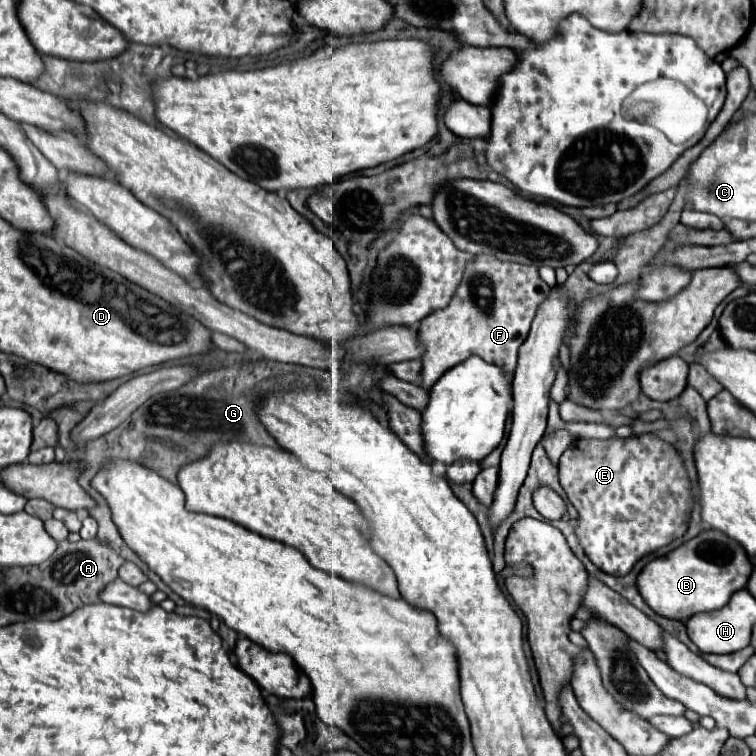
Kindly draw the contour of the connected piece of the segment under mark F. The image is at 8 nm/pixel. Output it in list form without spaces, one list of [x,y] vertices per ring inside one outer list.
[[[477,254],[475,262],[465,270],[451,304],[429,314],[419,324],[419,344],[425,350],[421,356],[423,368],[419,386],[429,390],[443,376],[443,372],[467,360],[471,354],[499,366],[511,382],[519,358],[519,346],[529,334],[537,306],[549,294],[551,286],[539,278],[535,266],[501,262],[495,256]]]

